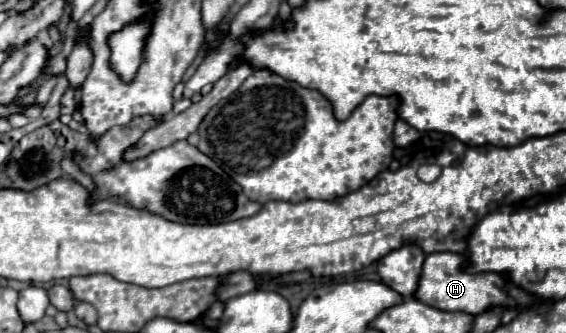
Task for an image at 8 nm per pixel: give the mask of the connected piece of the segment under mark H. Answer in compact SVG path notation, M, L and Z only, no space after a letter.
M429 253L423 261L423 269L419 275L419 285L415 291L415 299L419 299L425 305L431 305L435 309L443 311L463 311L469 315L479 315L483 307L495 307L495 303L503 303L503 307L527 307L533 301L539 301L525 293L523 289L505 283L505 279L499 273L469 273L467 271L469 261L465 255L459 253Z

